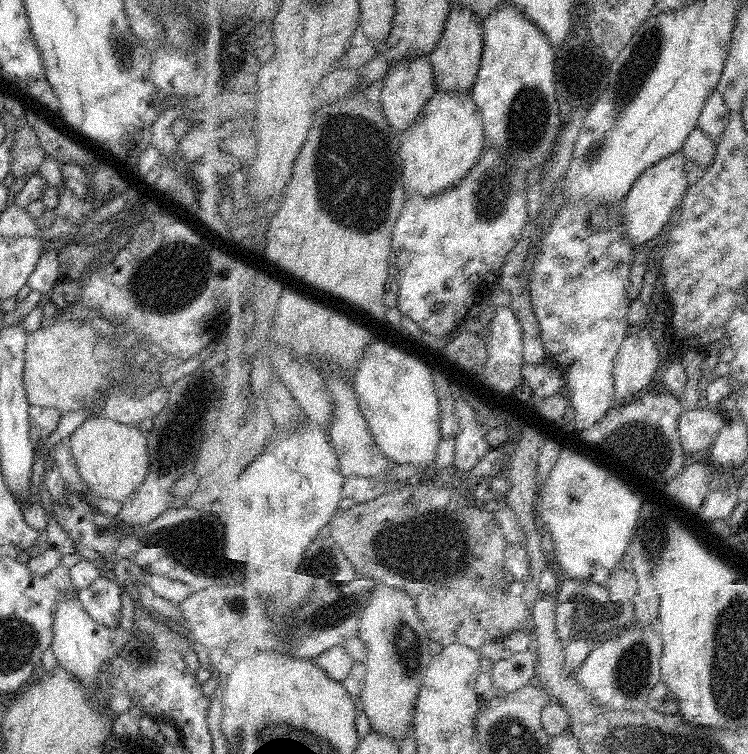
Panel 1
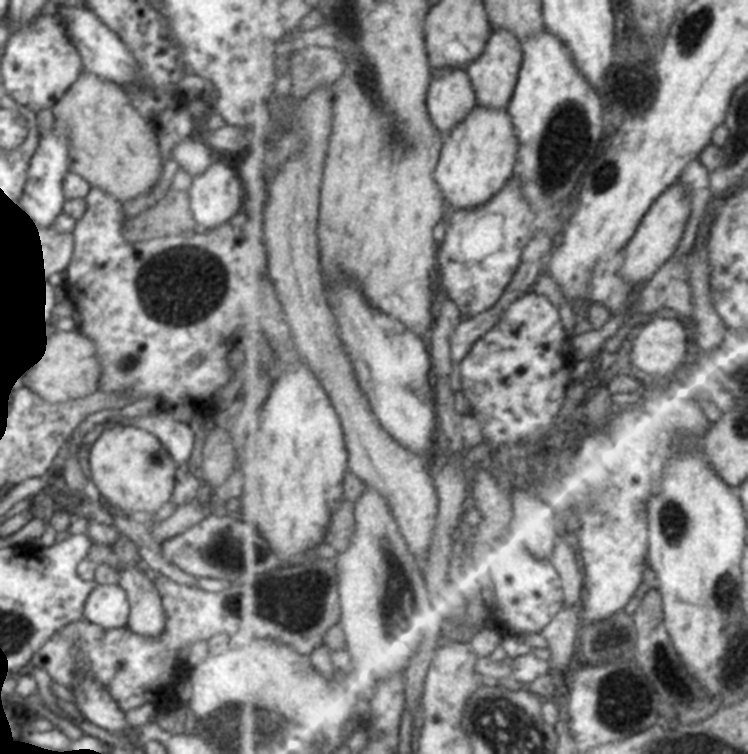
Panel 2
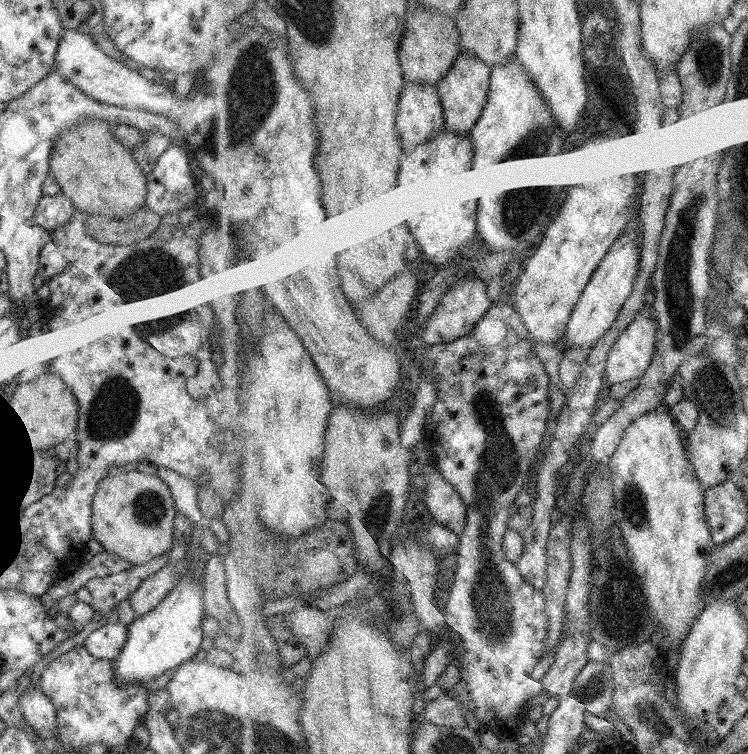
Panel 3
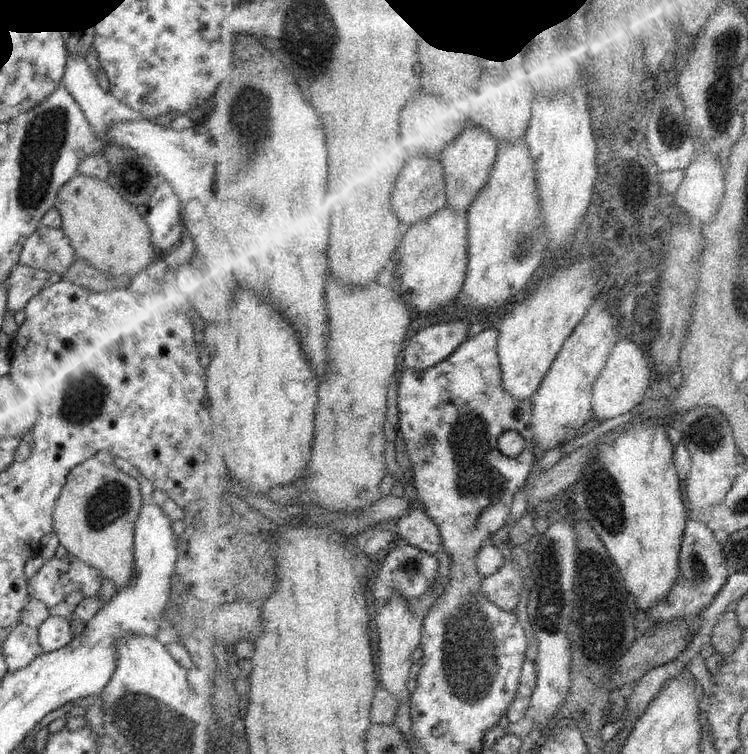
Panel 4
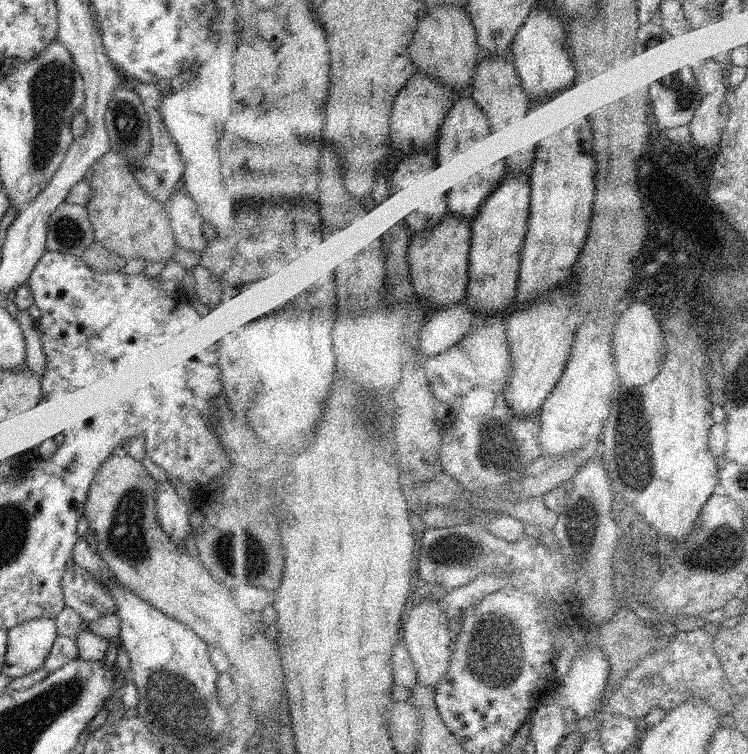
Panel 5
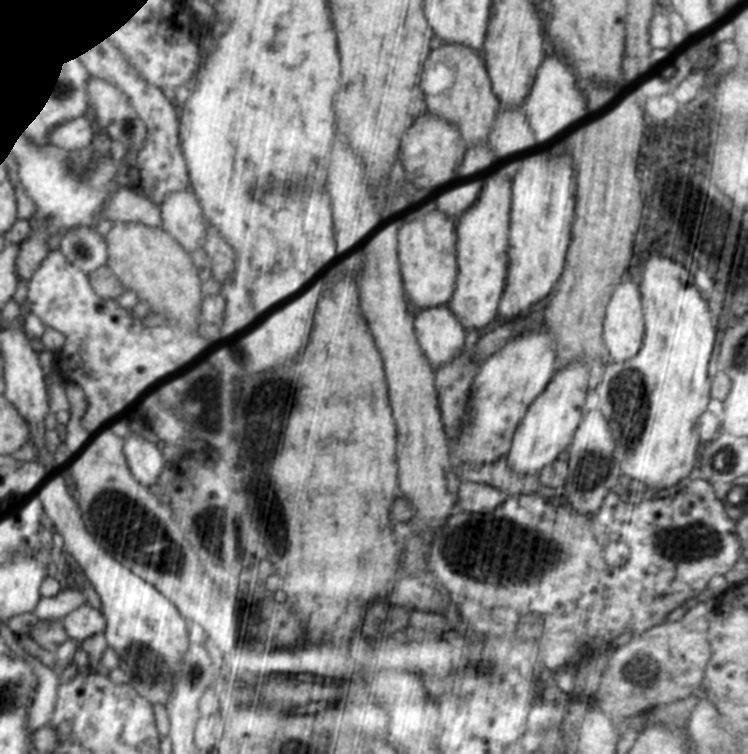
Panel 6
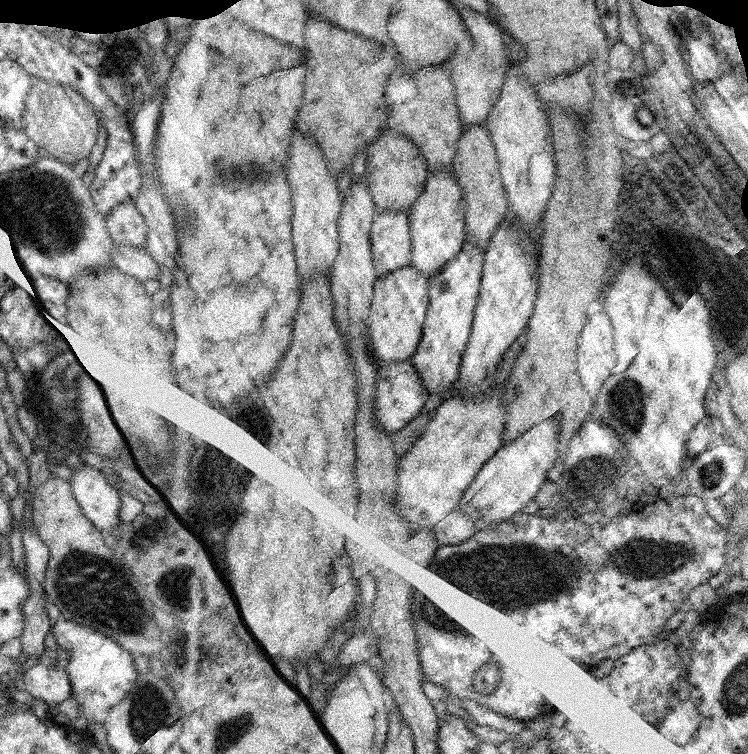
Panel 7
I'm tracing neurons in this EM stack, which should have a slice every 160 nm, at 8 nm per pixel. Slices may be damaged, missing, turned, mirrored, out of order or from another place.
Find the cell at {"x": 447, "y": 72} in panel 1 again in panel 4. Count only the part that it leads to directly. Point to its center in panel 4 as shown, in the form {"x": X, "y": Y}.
{"x": 469, "y": 163}

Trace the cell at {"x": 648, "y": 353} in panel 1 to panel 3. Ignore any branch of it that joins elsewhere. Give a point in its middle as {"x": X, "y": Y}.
{"x": 628, "y": 360}

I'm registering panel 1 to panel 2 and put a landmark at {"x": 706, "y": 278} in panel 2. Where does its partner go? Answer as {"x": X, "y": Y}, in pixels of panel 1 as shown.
{"x": 674, "y": 283}

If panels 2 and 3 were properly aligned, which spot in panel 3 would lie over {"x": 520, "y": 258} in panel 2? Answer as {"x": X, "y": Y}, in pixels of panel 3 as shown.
{"x": 498, "y": 275}

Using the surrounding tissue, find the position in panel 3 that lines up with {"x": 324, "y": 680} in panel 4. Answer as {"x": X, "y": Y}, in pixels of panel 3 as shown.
{"x": 369, "y": 677}

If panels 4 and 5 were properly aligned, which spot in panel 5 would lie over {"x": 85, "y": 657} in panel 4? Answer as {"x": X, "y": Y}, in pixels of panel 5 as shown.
{"x": 124, "y": 660}

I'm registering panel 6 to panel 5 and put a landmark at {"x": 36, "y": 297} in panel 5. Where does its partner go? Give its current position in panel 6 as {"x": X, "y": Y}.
{"x": 45, "y": 312}

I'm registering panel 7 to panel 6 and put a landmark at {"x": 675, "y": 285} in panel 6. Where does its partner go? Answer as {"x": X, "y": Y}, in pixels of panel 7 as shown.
{"x": 653, "y": 314}

